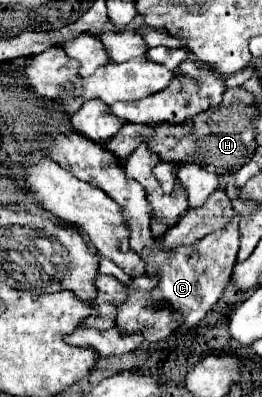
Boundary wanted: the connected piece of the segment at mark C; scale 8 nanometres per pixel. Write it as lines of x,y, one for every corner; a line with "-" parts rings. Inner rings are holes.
60,135
56,137
54,143
50,143
50,157
70,171
74,177
96,185
102,189
110,199
114,199
122,207
122,215
130,227
130,247
146,261
148,271
146,273
156,273
160,275
160,281
154,291
154,301
168,305
180,319
182,325
178,331
186,331
194,327
198,321
206,317
206,313
216,305
220,299
224,287
230,283
230,275
236,263
238,255
238,245
240,245
240,231
238,231
238,215
234,215
232,227
226,231
216,231
212,235
206,235
204,239
192,243
192,245
180,245
166,249
162,245
160,237
152,235
150,221
152,221
152,207
146,199
144,187
140,187
138,181
128,179
124,173
122,163
108,153
102,145
88,141
82,135

